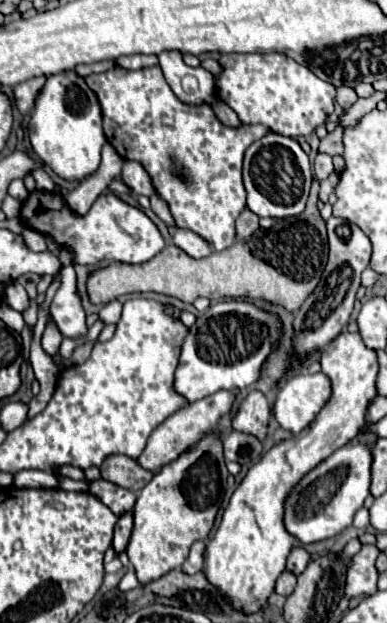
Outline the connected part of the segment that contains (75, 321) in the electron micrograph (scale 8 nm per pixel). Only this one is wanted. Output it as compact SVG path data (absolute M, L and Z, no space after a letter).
M73 265L61 267L59 275L61 275L61 287L57 289L49 309L63 337L79 339L87 333L87 323L85 323L85 309L77 295L77 277Z

